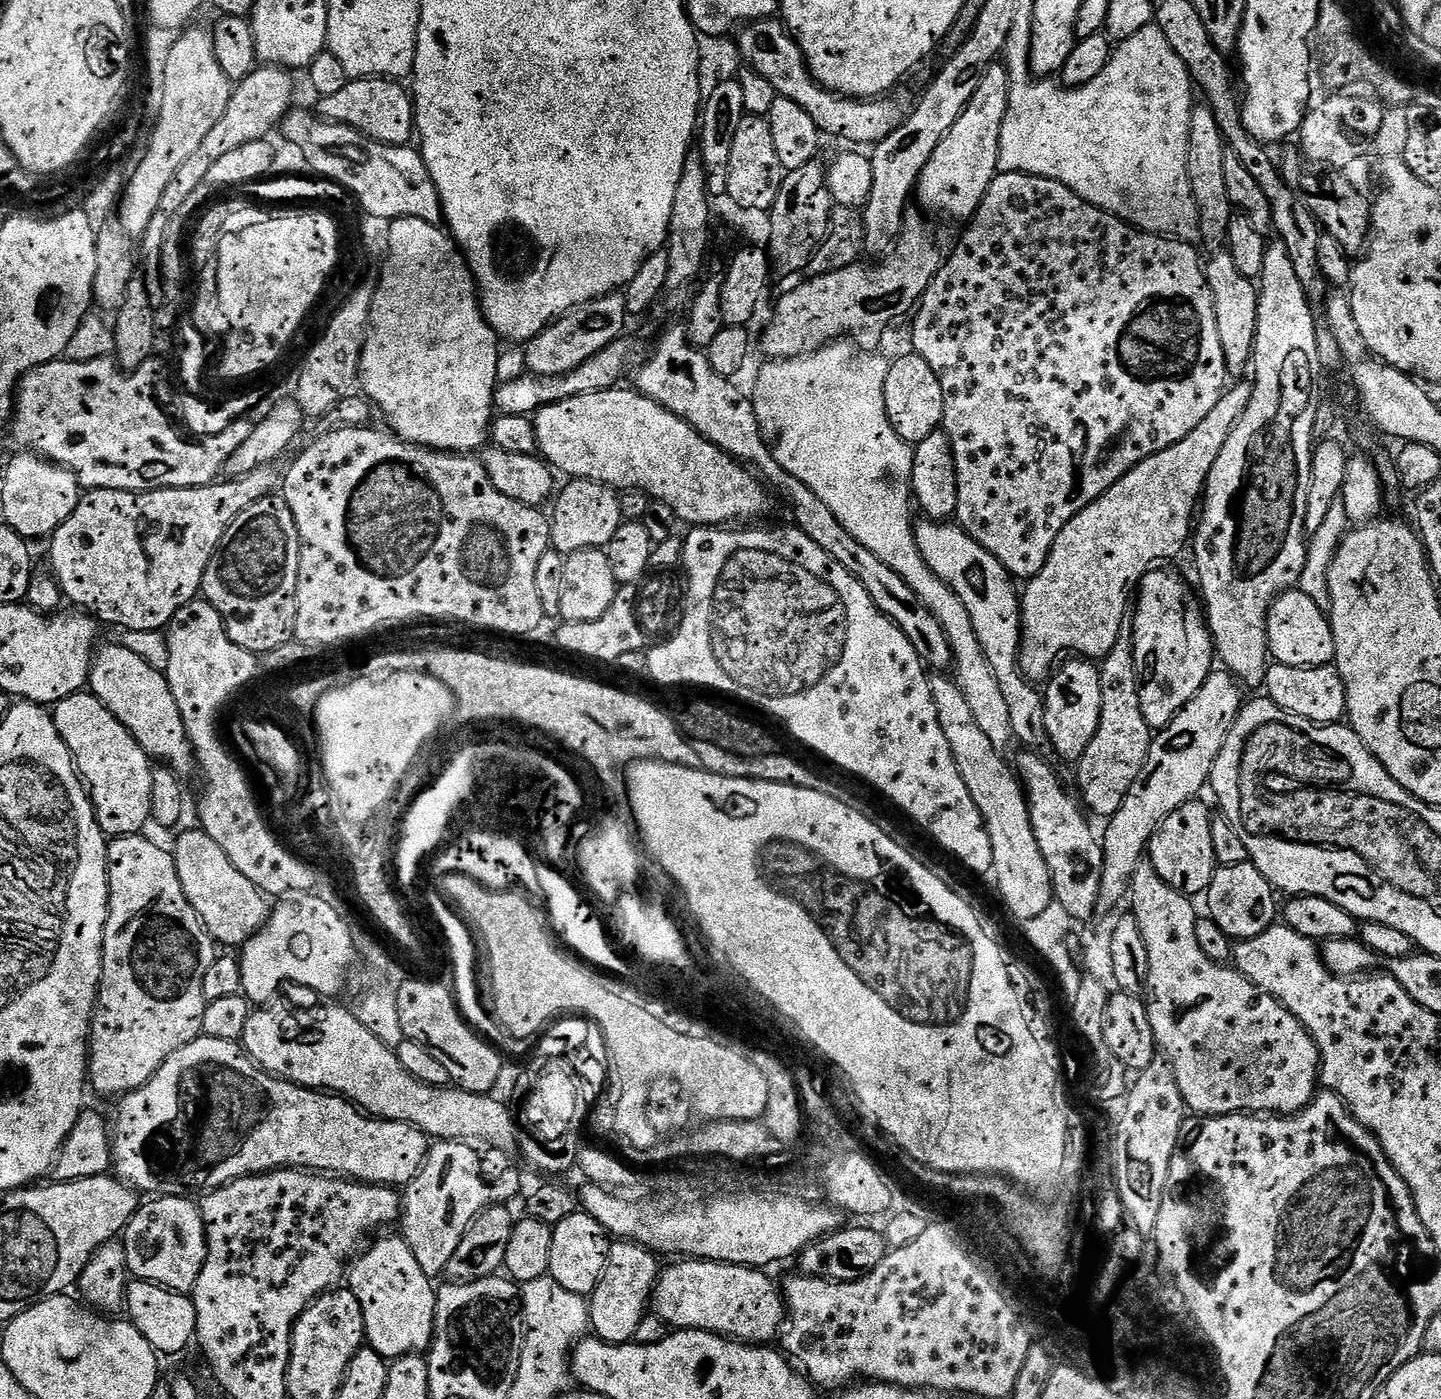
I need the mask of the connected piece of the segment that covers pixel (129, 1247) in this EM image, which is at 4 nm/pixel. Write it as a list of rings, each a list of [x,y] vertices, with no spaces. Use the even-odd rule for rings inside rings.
[[[161,1196],[141,1203],[122,1233],[122,1243],[129,1273],[135,1279],[149,1280],[172,1292],[191,1293],[208,1253],[199,1203],[187,1196]]]

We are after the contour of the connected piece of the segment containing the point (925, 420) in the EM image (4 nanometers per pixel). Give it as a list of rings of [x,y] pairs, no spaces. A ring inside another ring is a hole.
[[[915,354],[900,356],[889,363],[886,374],[886,414],[890,418],[890,426],[898,434],[900,440],[910,445],[922,442],[922,438],[930,438],[930,434],[941,431],[944,422],[944,403],[942,402],[942,386],[934,370],[926,363],[926,358]]]

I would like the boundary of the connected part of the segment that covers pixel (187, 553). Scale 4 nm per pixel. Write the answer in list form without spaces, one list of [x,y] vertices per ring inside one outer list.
[[[263,464],[258,470],[254,470],[245,476],[224,478],[219,482],[213,482],[201,488],[159,488],[153,492],[137,493],[110,490],[109,488],[94,488],[85,491],[80,497],[74,514],[70,514],[70,518],[66,518],[66,522],[62,522],[62,526],[58,526],[58,530],[52,533],[50,537],[52,545],[48,548],[49,565],[47,564],[47,567],[50,569],[53,578],[58,582],[60,589],[63,590],[65,601],[69,605],[83,610],[87,615],[99,621],[101,625],[113,624],[116,628],[125,628],[123,631],[128,634],[133,632],[158,632],[167,629],[168,623],[174,618],[174,614],[178,614],[178,610],[182,610],[182,606],[186,606],[201,595],[206,566],[210,566],[210,558],[214,558],[216,548],[222,542],[222,534],[226,534],[230,522],[234,522],[234,518],[238,518],[238,514],[242,514],[242,510],[246,510],[246,506],[254,506],[254,502],[273,495],[281,487],[282,472],[281,469],[278,469],[279,467],[276,464]]]

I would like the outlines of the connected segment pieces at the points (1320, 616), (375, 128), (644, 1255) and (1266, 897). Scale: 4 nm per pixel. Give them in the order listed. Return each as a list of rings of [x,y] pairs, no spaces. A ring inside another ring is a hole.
[[[1299,590],[1283,592],[1268,611],[1268,655],[1275,663],[1321,668],[1336,659],[1329,613]]]
[[[383,78],[349,80],[342,90],[338,90],[338,94],[323,97],[319,103],[318,112],[323,119],[350,126],[371,140],[401,146],[413,143],[416,123],[414,100],[403,83]]]
[[[616,1242],[609,1247],[606,1270],[588,1300],[588,1323],[595,1339],[604,1340],[607,1344],[626,1344],[636,1339],[638,1324],[649,1311],[652,1292],[656,1281],[660,1279],[662,1264],[659,1264],[657,1253],[647,1249],[639,1242]]]
[[[1252,865],[1220,866],[1212,875],[1212,881],[1206,893],[1208,899],[1207,915],[1227,934],[1233,942],[1253,940],[1266,929],[1271,928],[1278,920],[1277,893],[1269,880]]]

